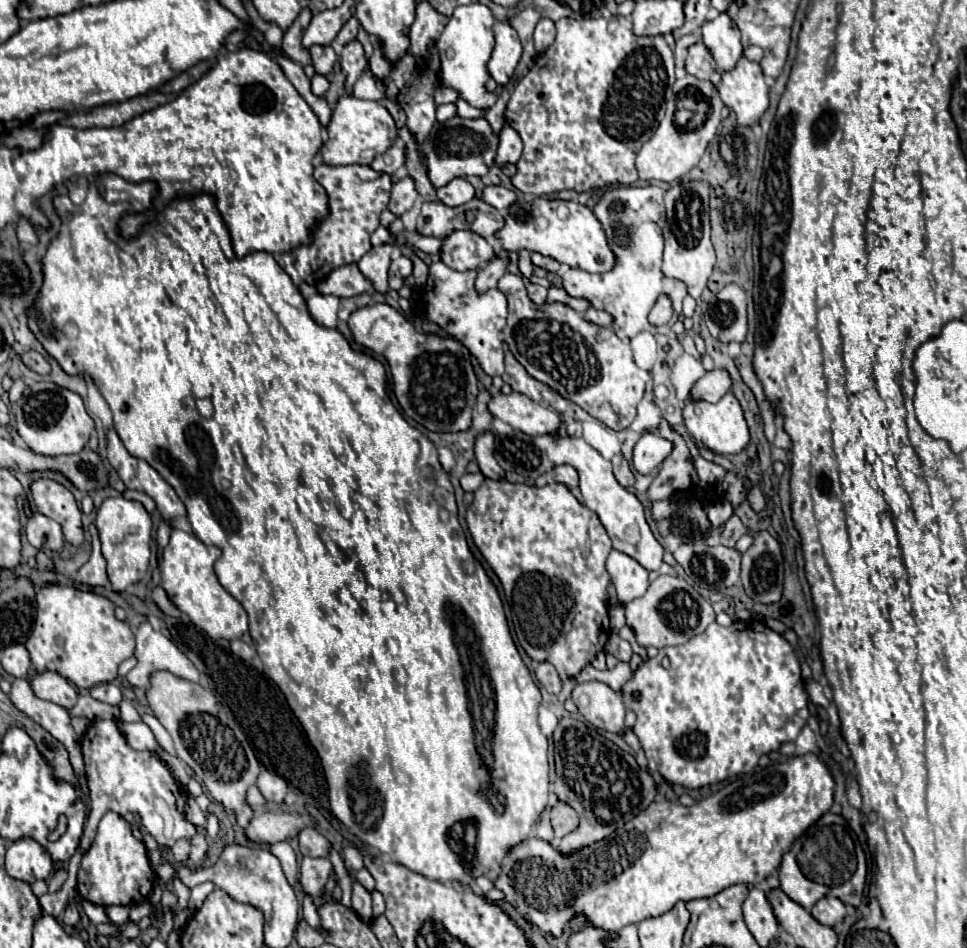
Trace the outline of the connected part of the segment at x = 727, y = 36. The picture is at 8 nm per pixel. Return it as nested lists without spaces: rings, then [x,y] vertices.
[[[719,13],[715,19],[707,21],[703,27],[703,43],[715,59],[717,73],[735,69],[739,63],[743,47],[739,41],[739,31],[727,13]]]

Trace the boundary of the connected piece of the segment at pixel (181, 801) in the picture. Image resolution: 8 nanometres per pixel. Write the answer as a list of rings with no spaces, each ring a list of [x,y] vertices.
[[[97,719],[89,725],[81,739],[87,785],[89,785],[89,817],[85,823],[85,835],[81,837],[81,849],[87,851],[93,843],[97,823],[107,811],[119,815],[133,813],[139,817],[143,829],[157,841],[157,849],[149,851],[149,861],[153,871],[159,871],[163,853],[169,851],[175,841],[191,839],[195,835],[195,825],[185,817],[187,793],[181,789],[177,779],[161,763],[161,759],[151,751],[135,751],[129,747],[121,727],[115,719]]]

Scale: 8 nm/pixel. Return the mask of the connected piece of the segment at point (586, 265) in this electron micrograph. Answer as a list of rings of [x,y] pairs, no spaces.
[[[517,191],[517,197],[517,203],[509,207],[505,227],[497,231],[505,251],[537,251],[545,257],[551,257],[573,269],[583,269],[587,273],[603,273],[615,267],[615,253],[607,243],[599,219],[595,219],[595,213],[589,207],[579,205],[577,201],[549,201],[535,195],[523,195],[521,191]]]

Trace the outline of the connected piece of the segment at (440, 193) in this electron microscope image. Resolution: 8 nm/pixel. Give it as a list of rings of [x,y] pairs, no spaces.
[[[453,179],[451,183],[447,183],[445,187],[437,189],[437,197],[441,199],[441,203],[445,203],[447,207],[459,207],[469,203],[475,197],[475,189],[469,181],[463,179]]]

